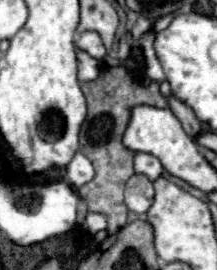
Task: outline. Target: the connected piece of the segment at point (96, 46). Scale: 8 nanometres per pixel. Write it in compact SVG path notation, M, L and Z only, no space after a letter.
M85 32L85 34L81 34L81 36L77 38L75 46L77 46L79 50L87 52L89 56L97 58L97 60L103 60L103 56L105 56L105 48L103 48L101 38L97 36L97 32Z

